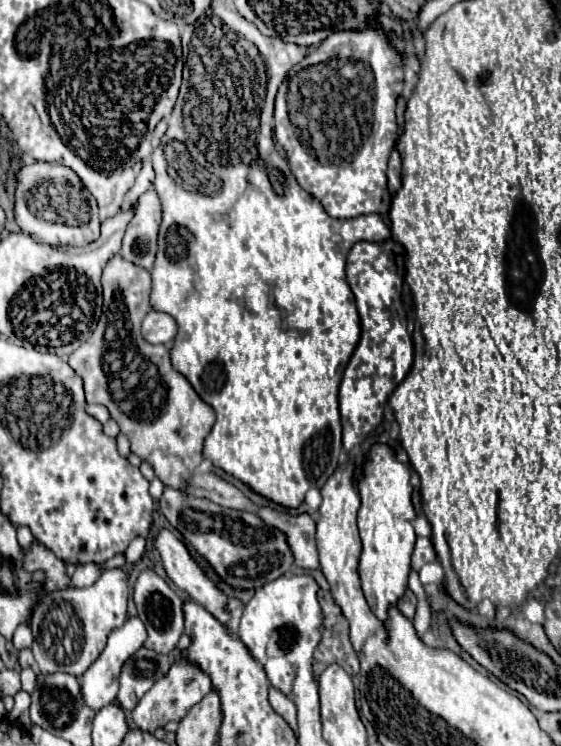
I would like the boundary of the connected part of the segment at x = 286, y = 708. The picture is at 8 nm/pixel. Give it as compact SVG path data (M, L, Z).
M269 687L269 703L293 729L297 729L297 709L293 701L289 701L289 697L285 697L279 689Z

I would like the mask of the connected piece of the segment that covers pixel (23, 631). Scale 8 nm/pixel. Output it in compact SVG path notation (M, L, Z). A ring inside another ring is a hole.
M19 625L15 635L13 635L13 645L15 649L29 649L33 645L33 635L27 625Z

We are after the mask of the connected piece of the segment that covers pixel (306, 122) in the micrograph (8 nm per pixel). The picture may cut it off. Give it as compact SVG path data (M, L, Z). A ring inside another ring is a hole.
M385 13L377 15L377 23L381 25L379 29L343 31L327 37L311 55L295 65L281 83L275 99L275 137L287 151L297 183L319 199L325 211L337 219L351 219L359 213L387 213L391 207L387 161L397 141L395 99L403 93L403 63L387 41L385 31L393 29L401 33L403 29Z

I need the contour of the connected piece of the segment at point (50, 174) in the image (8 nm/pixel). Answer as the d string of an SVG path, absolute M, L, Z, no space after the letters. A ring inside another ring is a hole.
M33 163L19 169L15 189L15 219L23 233L29 233L43 245L89 245L99 237L99 215L93 195L85 189L81 179L63 165ZM43 217L57 217L47 221Z

